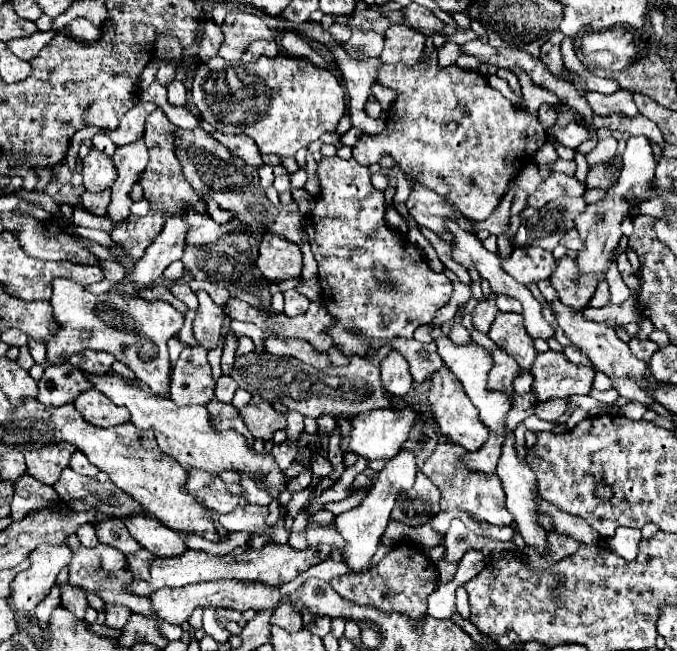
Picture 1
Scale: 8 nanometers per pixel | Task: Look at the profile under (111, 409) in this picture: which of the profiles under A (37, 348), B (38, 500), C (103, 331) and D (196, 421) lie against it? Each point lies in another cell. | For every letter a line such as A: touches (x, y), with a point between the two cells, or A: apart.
A: apart
B: apart
C: apart
D: touches (113, 402)

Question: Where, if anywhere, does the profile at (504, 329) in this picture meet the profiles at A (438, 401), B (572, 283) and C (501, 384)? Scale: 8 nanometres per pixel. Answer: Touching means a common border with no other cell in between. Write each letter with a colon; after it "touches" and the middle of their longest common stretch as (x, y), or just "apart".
A: apart
B: apart
C: touches (511, 357)

